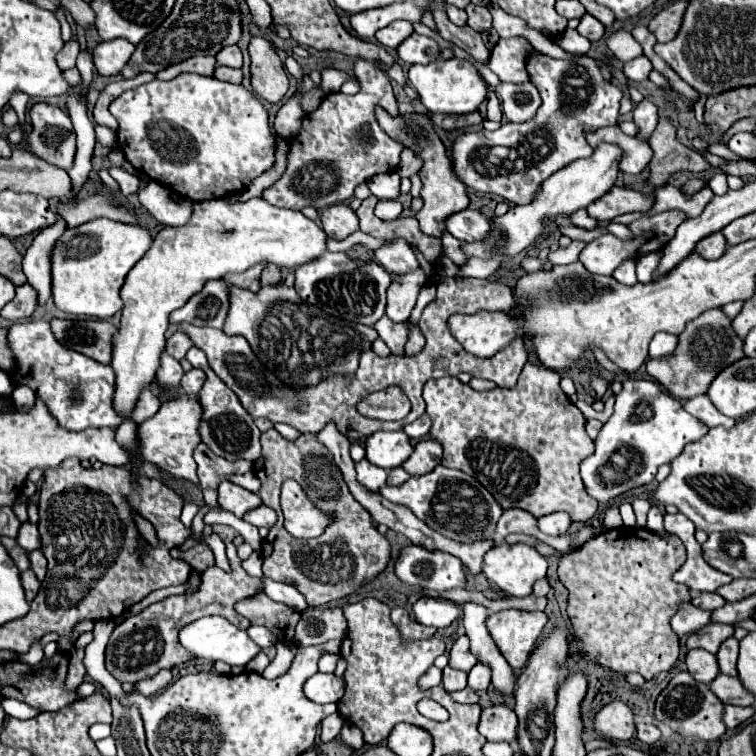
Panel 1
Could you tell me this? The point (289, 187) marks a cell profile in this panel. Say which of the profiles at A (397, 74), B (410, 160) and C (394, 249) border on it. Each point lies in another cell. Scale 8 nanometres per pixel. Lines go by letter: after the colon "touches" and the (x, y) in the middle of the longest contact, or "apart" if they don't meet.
A: touches (383, 70)
B: touches (399, 159)
C: apart

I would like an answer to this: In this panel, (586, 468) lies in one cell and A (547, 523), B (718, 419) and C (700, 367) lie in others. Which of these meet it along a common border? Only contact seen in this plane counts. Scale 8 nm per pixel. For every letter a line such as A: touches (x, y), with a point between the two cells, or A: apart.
A: apart
B: touches (694, 416)
C: touches (666, 390)

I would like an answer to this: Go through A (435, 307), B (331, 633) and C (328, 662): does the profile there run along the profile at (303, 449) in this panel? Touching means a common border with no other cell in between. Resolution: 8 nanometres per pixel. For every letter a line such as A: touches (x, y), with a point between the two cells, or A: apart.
A: touches (306, 432)
B: touches (316, 607)
C: apart

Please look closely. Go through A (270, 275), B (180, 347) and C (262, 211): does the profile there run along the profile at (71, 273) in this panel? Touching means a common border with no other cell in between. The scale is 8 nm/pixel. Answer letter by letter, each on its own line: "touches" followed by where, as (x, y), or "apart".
A: apart
B: apart
C: touches (132, 269)

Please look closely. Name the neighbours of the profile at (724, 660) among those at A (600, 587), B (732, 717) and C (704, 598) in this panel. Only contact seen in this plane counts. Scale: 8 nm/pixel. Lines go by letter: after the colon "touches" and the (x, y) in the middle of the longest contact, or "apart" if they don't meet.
A: apart
B: apart
C: apart

